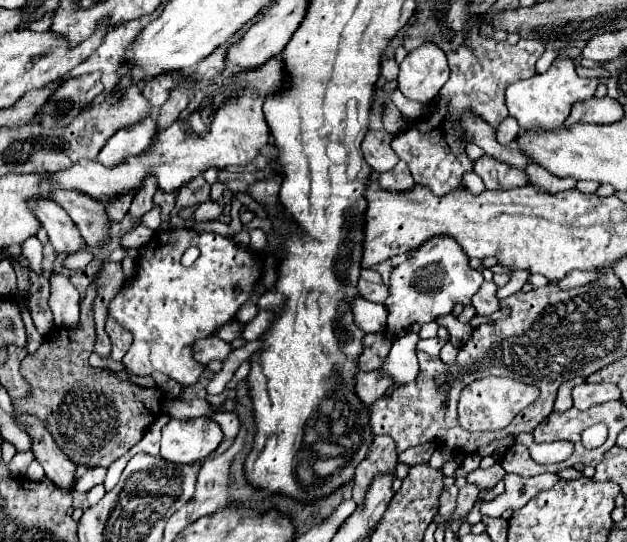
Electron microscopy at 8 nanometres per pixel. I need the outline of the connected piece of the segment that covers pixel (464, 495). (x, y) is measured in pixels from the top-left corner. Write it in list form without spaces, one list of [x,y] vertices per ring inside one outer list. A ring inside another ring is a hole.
[[[467,483],[463,489],[459,489],[459,495],[457,495],[457,511],[455,511],[455,517],[453,519],[463,519],[471,511],[471,507],[477,501],[479,493],[481,493],[479,487],[473,485],[473,483]]]

